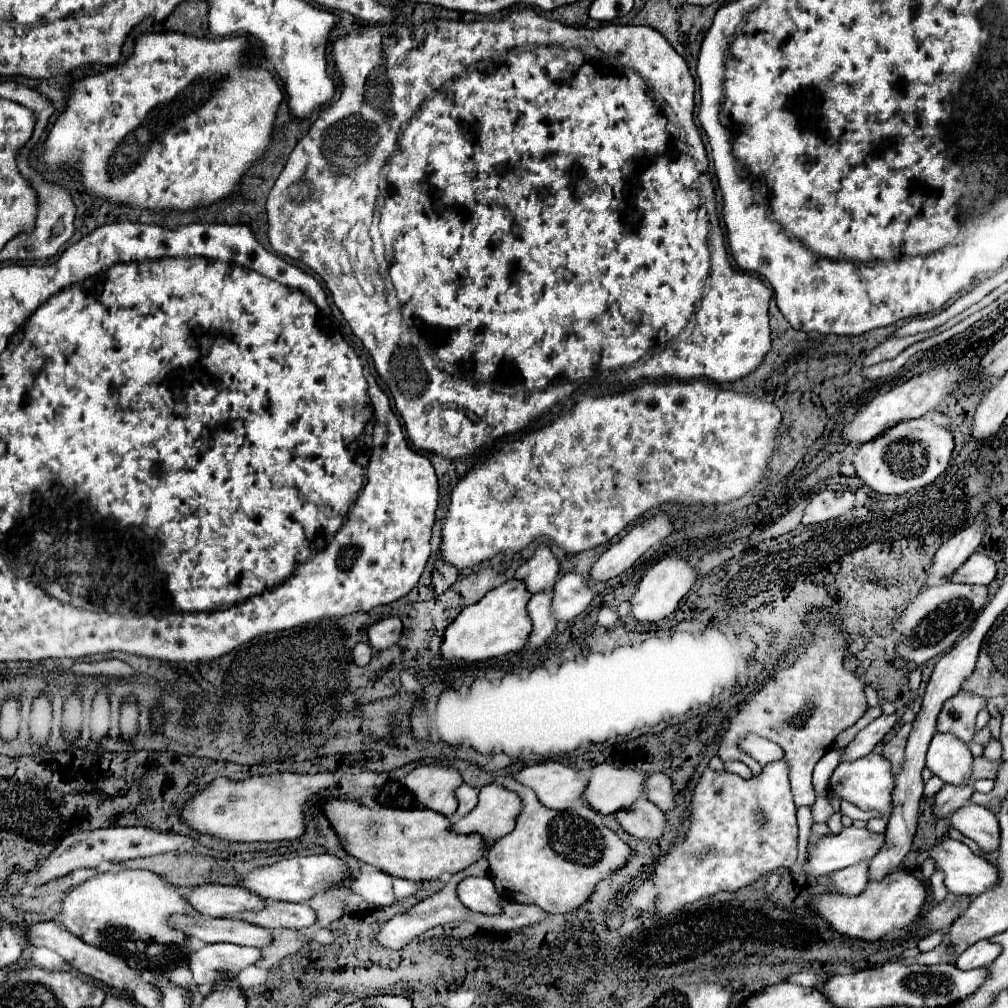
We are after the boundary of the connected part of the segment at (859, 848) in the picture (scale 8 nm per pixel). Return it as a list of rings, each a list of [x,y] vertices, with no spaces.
[[[852,825],[842,829],[838,835],[820,837],[816,843],[812,843],[808,849],[808,863],[802,867],[802,871],[808,877],[830,875],[836,869],[856,865],[858,861],[870,861],[884,845],[884,835]]]

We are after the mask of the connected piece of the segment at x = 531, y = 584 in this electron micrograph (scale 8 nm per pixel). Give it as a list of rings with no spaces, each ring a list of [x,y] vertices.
[[[538,547],[534,557],[520,565],[520,569],[516,571],[516,579],[526,585],[528,593],[540,593],[554,587],[558,571],[560,567],[552,551],[548,547]]]

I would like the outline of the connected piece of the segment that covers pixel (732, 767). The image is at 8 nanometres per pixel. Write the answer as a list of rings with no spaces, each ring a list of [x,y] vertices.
[[[726,761],[724,765],[726,765],[726,771],[728,771],[728,773],[736,773],[736,775],[740,775],[742,779],[750,779],[750,777],[752,777],[752,771],[750,771],[748,765],[742,763],[742,761]]]

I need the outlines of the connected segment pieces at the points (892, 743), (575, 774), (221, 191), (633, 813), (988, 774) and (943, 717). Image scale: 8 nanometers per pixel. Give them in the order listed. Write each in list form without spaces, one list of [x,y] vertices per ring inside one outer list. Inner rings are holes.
[[[904,723],[898,733],[884,745],[884,751],[882,755],[892,763],[892,773],[900,773],[902,765],[904,765],[904,749],[906,749],[906,741],[908,741],[908,735],[910,735],[910,729],[912,729],[912,723]]]
[[[544,761],[524,767],[516,775],[516,781],[534,789],[540,803],[556,811],[570,809],[578,799],[582,799],[588,787],[588,775],[560,761]]]
[[[164,31],[164,33],[148,33],[138,37],[138,43],[134,47],[132,57],[122,67],[112,67],[112,71],[90,75],[80,79],[72,85],[68,107],[66,111],[56,119],[54,127],[48,133],[46,151],[42,155],[42,161],[48,165],[48,169],[76,169],[82,175],[82,185],[88,193],[108,197],[110,201],[124,201],[142,209],[180,209],[186,211],[194,205],[210,205],[218,199],[224,199],[234,191],[240,177],[246,173],[246,169],[260,159],[262,151],[266,149],[272,133],[272,123],[276,119],[276,109],[282,101],[282,91],[278,83],[272,79],[272,75],[266,69],[250,69],[248,65],[242,65],[242,55],[246,51],[246,39],[244,37],[226,37],[218,43],[210,43],[206,39],[196,39],[184,33]],[[228,79],[228,89],[222,89],[222,85]]]
[[[648,799],[638,801],[636,809],[626,809],[616,813],[616,817],[624,827],[624,831],[638,839],[658,841],[668,829],[666,815]]]
[[[978,757],[974,779],[996,779],[1000,765],[1002,765],[1002,759],[1000,761],[990,761],[986,757]]]
[[[958,693],[948,699],[938,715],[936,733],[952,733],[960,741],[970,743],[974,737],[974,723],[978,711],[986,707],[986,699],[972,693]]]

